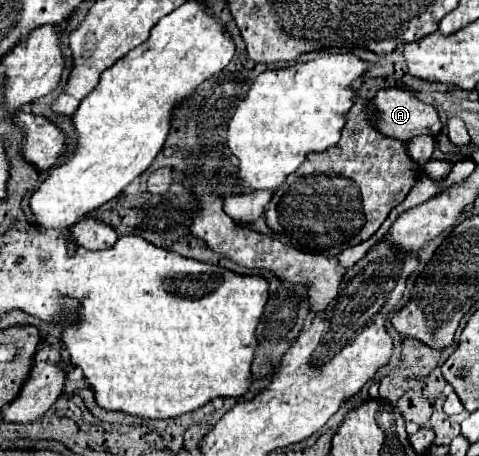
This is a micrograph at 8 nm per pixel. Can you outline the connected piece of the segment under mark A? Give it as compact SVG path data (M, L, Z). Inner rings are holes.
M401 88L379 90L373 104L379 110L377 128L389 138L409 142L419 134L437 136L443 128L435 106L421 102L417 96Z

